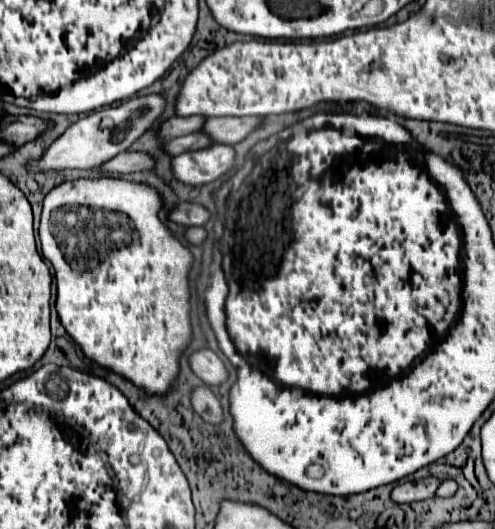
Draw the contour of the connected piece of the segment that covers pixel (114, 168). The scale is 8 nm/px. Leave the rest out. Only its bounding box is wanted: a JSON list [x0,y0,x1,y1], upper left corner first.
[100,152,156,176]

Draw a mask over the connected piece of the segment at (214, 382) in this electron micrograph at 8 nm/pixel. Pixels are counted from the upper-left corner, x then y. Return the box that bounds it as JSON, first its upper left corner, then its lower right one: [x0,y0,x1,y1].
[190,348,228,386]

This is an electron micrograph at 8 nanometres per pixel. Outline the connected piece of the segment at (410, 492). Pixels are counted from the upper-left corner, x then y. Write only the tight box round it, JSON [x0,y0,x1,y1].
[392,476,440,504]

